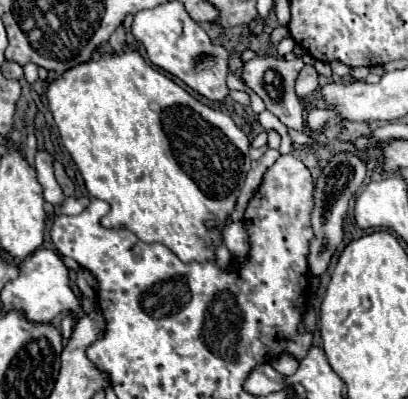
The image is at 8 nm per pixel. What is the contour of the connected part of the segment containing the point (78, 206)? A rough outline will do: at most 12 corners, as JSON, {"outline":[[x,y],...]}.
{"outline":[[70,196],[56,214],[80,214],[88,204],[86,196]]}

